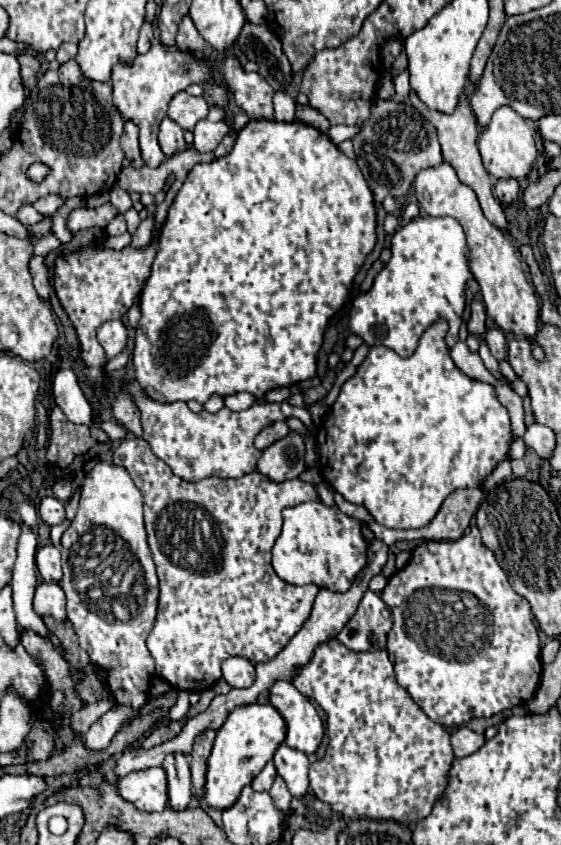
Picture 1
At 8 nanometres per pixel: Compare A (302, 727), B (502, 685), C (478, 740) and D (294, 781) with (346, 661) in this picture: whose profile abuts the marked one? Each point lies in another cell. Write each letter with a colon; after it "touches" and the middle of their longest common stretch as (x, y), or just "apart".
A: touches (302, 693)
B: touches (410, 695)
C: touches (451, 745)
D: touches (308, 777)

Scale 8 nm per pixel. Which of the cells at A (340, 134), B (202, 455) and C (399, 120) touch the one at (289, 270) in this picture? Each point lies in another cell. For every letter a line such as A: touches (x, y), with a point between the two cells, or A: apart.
A: touches (330, 139)
B: touches (154, 399)
C: touches (367, 183)

